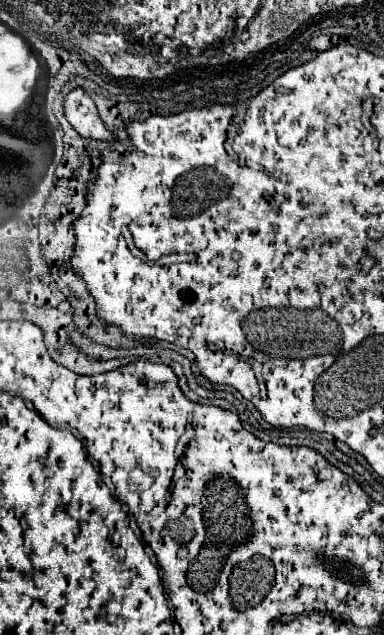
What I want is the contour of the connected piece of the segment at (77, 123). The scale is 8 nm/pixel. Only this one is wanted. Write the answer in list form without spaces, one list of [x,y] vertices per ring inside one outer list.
[[[83,88],[71,90],[63,100],[63,108],[65,108],[67,122],[83,138],[93,138],[93,140],[103,140],[103,142],[115,140],[115,136],[105,128],[93,100],[85,94]]]

